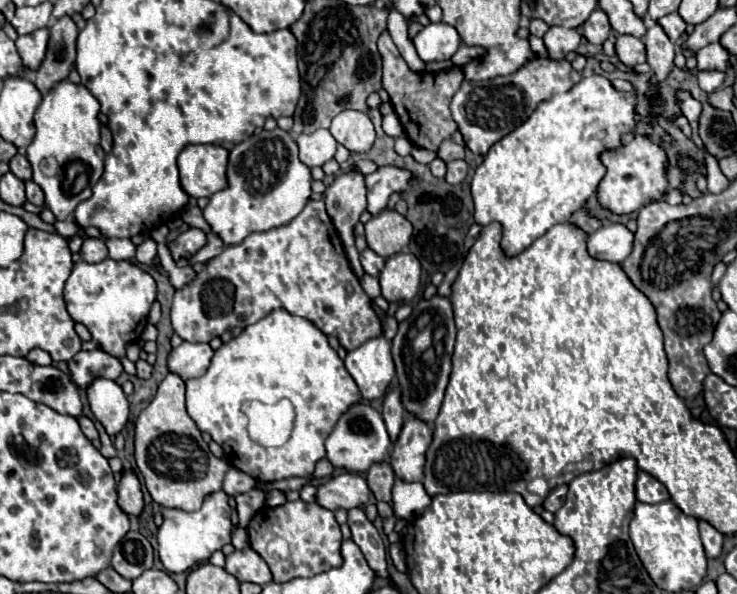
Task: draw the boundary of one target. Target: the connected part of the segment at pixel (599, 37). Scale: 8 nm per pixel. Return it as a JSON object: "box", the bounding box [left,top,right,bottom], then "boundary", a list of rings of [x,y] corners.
{"box":[582,10,612,44],"boundary":[[[594,10],[592,16],[582,26],[582,32],[584,32],[586,40],[592,42],[592,44],[602,44],[608,38],[610,30],[612,30],[610,20],[602,10]]]}

